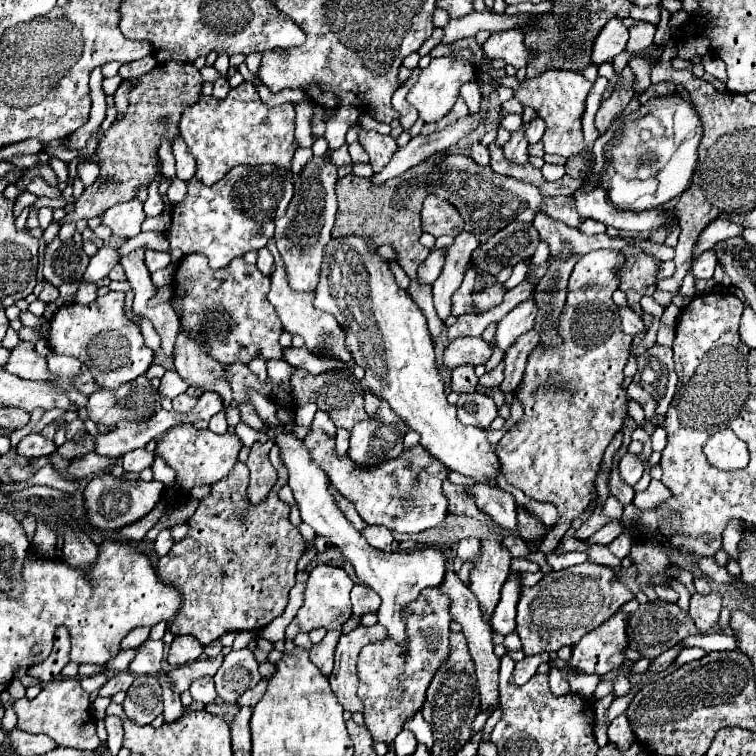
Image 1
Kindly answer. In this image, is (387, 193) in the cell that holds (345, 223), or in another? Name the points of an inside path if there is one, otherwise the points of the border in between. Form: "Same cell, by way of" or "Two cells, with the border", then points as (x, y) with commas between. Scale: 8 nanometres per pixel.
Same cell, by way of (365, 209)

